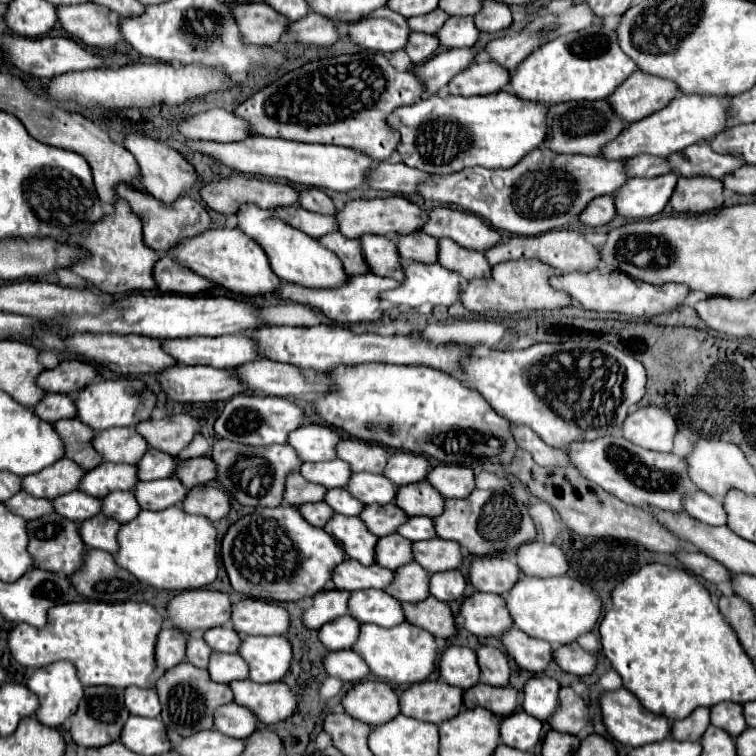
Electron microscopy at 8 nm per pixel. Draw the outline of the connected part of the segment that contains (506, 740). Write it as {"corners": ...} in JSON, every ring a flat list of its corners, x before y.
{"corners":[[514,711,500,723,500,743,530,751,540,741,540,729,542,723,538,719,532,719,532,715,526,715,524,711]]}

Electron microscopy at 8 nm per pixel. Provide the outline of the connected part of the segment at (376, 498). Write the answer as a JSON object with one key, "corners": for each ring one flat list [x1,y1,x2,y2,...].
{"corners":[[352,473,346,483,346,489,364,505,392,503,398,491,394,483,388,483,388,479,384,479,384,475,368,475,368,473]]}

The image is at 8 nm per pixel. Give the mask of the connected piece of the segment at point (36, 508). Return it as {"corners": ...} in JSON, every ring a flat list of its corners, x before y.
{"corners":[[18,491,16,495,12,495,12,499,4,501,6,509,12,511,14,515,20,515,24,517,26,521,32,521,32,519,38,519,40,515,46,515,48,511,52,511,52,505,50,501,46,499,36,499,24,491]]}

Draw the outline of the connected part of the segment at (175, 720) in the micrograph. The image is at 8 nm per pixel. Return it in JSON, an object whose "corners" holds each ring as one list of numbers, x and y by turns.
{"corners":[[180,663,168,669,156,683,156,691,162,703,162,721,168,729,178,735,192,735,192,731,212,729,212,715,216,707,232,701,232,691,228,685,214,683,206,669,192,667,190,663]]}

